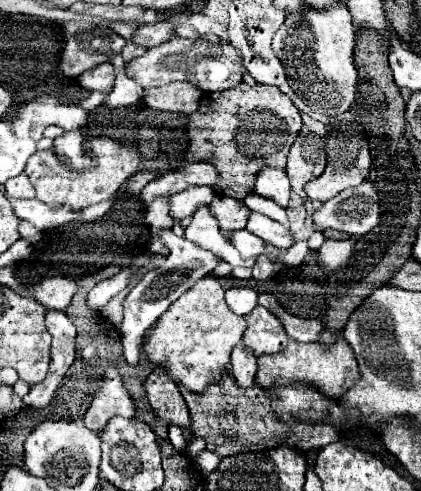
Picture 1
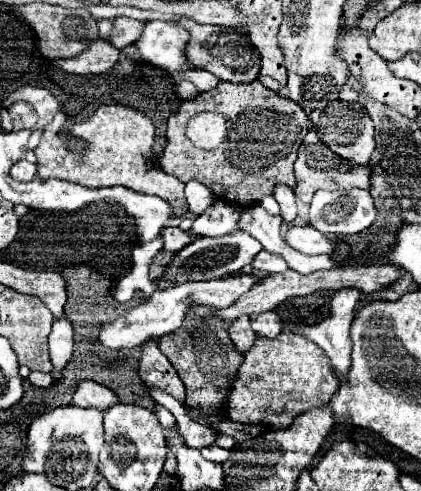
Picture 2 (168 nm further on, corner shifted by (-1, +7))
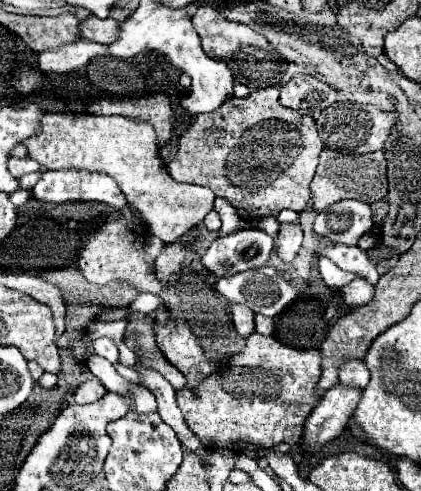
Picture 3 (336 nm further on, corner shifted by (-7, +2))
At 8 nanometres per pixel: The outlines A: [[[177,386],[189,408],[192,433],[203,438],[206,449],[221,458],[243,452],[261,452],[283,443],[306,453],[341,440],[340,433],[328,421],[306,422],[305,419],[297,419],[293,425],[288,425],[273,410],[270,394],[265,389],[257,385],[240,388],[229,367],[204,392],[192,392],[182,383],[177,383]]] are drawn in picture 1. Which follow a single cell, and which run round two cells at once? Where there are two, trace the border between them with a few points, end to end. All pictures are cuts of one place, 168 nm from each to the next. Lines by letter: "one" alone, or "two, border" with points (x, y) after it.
A: one

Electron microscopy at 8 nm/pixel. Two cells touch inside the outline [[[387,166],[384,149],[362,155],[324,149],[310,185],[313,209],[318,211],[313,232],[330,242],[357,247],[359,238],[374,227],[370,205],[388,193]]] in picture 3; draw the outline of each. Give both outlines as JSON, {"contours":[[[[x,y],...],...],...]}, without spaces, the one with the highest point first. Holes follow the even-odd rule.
{"contours":[[[[324,149],[310,185],[313,209],[324,210],[344,199],[355,199],[370,205],[385,199],[388,193],[387,166],[384,149],[362,155]]],[[[355,199],[335,202],[318,211],[313,232],[320,238],[357,247],[359,238],[374,227],[370,204]]]]}

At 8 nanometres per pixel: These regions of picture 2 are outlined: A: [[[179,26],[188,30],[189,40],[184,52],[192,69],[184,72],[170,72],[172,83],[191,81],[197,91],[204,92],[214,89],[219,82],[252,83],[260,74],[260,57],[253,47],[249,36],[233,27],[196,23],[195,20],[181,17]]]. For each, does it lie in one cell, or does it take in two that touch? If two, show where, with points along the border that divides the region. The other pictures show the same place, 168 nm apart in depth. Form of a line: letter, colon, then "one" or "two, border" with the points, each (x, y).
A: two, border (192, 68), (208, 70), (220, 81)

